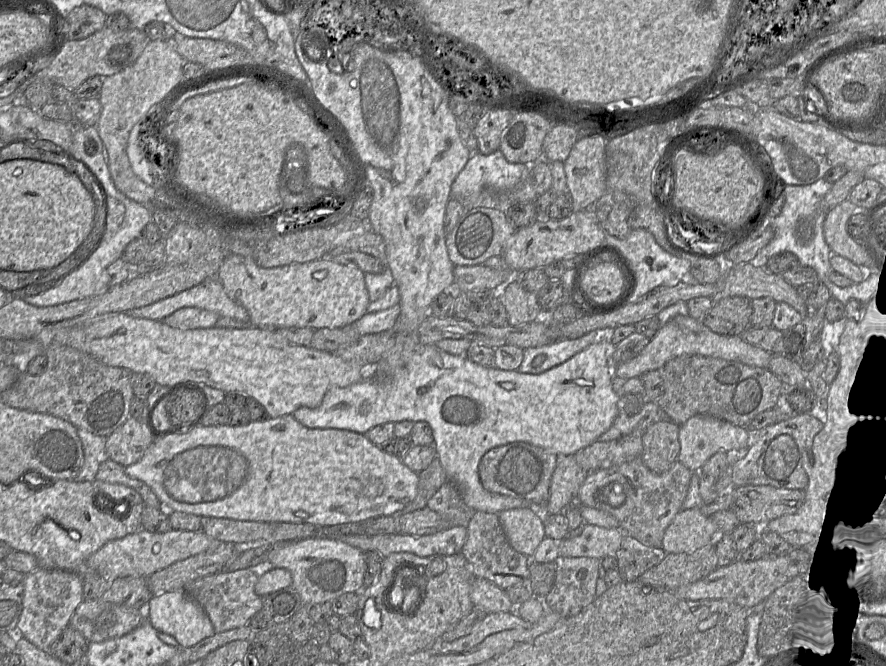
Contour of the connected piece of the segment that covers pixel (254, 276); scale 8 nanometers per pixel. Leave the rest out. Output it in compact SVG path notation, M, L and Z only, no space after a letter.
M229 254L216 275L227 295L244 307L256 328L341 328L360 319L370 303L365 273L328 257L274 268L259 267L252 257Z

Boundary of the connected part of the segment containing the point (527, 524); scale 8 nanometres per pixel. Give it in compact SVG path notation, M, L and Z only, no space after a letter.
M526 506L504 510L498 517L511 546L531 558L546 537L541 511Z

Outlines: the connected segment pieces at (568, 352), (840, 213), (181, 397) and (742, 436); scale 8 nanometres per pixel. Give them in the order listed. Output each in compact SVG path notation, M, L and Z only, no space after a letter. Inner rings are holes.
M600 330L591 331L577 339L557 340L547 345L523 349L523 361L518 371L528 374L541 374L558 366L602 339Z
M849 199L841 202L826 214L823 231L832 252L860 266L870 266L870 258L862 243L853 238L848 230L848 220L858 210Z
M185 382L171 387L150 411L155 433L178 432L200 424L208 406L205 394L198 385Z
M696 415L679 426L680 452L677 461L692 472L701 469L704 463L715 453L745 449L751 445L748 428L736 426L726 420L710 415Z

